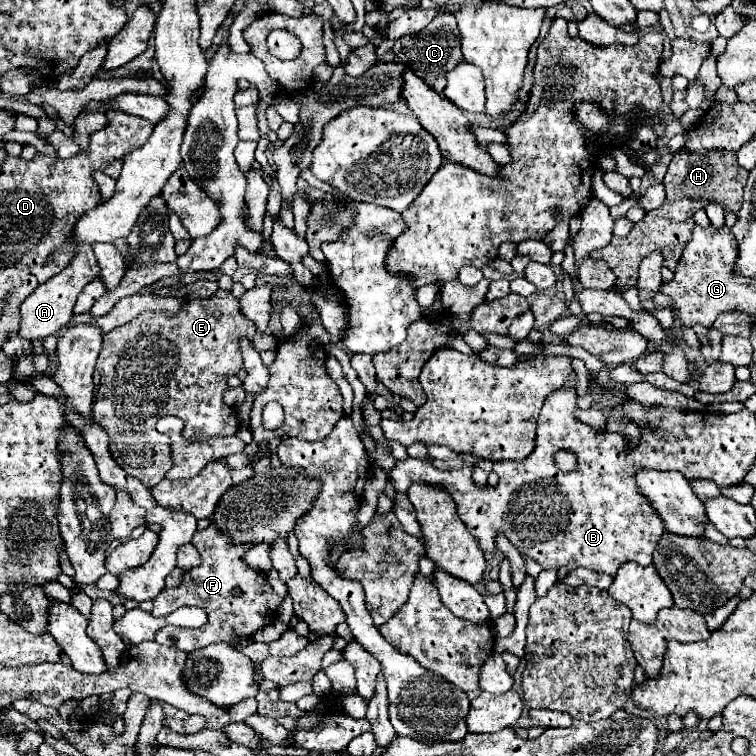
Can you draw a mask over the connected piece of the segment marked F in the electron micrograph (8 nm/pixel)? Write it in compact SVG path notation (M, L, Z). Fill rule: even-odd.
M209 526L205 530L197 530L191 544L197 548L197 552L201 552L203 564L199 568L187 570L181 586L165 588L153 600L151 614L153 616L167 616L169 612L173 612L181 606L199 606L207 612L209 620L205 626L195 628L195 630L173 628L173 626L163 628L163 630L159 630L159 636L155 636L155 642L165 644L165 646L173 646L173 648L183 650L187 654L191 654L193 650L199 650L207 644L213 644L213 642L225 642L225 644L233 644L233 646L241 648L237 638L251 636L257 630L261 630L263 626L267 626L269 622L273 622L283 598L279 594L275 594L275 590L269 586L269 582L265 580L265 574L247 568L247 564L243 562L243 554L251 548L249 544L235 546L235 544L231 544L231 538L227 534L219 534L213 526ZM235 586L241 590L239 596L233 594Z

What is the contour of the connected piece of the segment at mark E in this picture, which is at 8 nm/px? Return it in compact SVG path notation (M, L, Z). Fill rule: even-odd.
M217 290L217 294L213 294L211 298L205 298L205 300L201 300L201 298L187 300L185 306L183 306L183 310L177 312L177 314L167 314L167 312L143 312L143 314L137 316L135 320L119 326L119 328L115 328L115 330L111 330L111 332L107 332L107 334L103 336L103 348L101 348L99 358L97 358L97 370L101 372L101 380L99 380L99 386L97 386L97 392L95 392L93 418L95 418L95 422L99 422L99 426L109 434L109 452L111 452L113 460L115 460L129 476L135 476L135 478L139 478L147 488L153 488L153 486L159 484L159 482L165 478L165 474L169 472L169 468L171 468L171 464L173 464L173 460L171 460L171 440L169 440L169 436L159 434L159 432L155 430L155 424L157 424L157 420L159 420L161 416L173 414L173 416L179 416L181 420L185 420L183 438L195 438L195 440L199 440L199 438L211 438L211 436L233 436L233 434L239 430L239 422L237 422L235 410L233 410L231 406L225 406L223 394L225 394L225 390L229 388L227 378L233 376L233 374L237 374L237 372L241 370L241 366L243 366L241 352L239 352L239 348L237 348L237 340L239 340L241 336L249 336L251 342L255 344L255 348L257 348L259 352L263 352L263 350L275 350L275 348L277 348L277 338L275 338L273 334L259 332L257 326L255 326L249 318L245 318L245 316L241 314L239 300L237 300L235 296L231 296L231 292L225 292L225 290Z

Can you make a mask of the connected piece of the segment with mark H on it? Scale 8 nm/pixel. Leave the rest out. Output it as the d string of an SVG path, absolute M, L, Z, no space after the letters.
M685 150L677 152L669 164L669 170L663 178L666 199L661 208L651 210L643 216L641 222L633 226L633 230L625 238L613 236L609 246L593 252L593 258L601 258L609 264L609 268L615 272L615 286L635 286L637 280L637 268L641 260L651 254L651 250L659 250L663 254L663 266L675 272L677 262L681 258L683 248L691 240L691 232L695 228L693 214L697 210L704 208L707 202L717 202L723 206L723 210L731 210L733 214L741 208L743 202L743 188L747 182L749 172L743 170L737 164L735 152L707 152L705 156L701 154L689 154Z

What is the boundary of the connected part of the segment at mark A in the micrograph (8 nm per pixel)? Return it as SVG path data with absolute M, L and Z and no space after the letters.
M83 244L83 248L77 248L77 256L73 258L73 262L59 272L57 276L53 276L51 280L47 280L45 284L41 284L39 288L35 288L35 292L21 304L21 321L18 335L11 337L2 349L4 353L11 359L18 359L32 354L31 338L45 338L56 333L59 328L63 328L73 317L73 306L77 300L77 294L99 276L99 264L97 258L93 254L93 248L87 248Z

